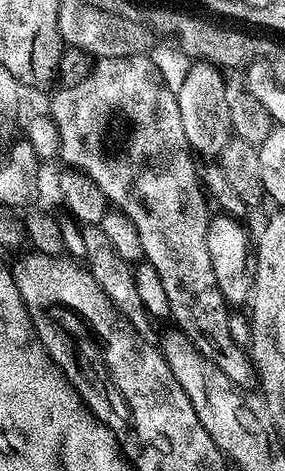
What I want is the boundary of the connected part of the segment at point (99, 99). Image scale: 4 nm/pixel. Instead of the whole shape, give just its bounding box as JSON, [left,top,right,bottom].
[49,54,257,389]

